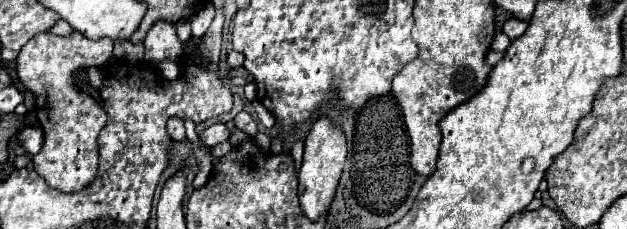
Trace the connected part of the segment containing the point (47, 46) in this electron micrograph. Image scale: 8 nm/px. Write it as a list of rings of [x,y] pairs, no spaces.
[[[80,32],[70,36],[36,34],[24,44],[16,58],[20,82],[36,96],[36,118],[44,130],[44,146],[34,156],[34,170],[50,188],[80,192],[98,176],[98,134],[106,124],[106,110],[76,84],[76,74],[90,66],[104,66],[112,58],[110,38],[86,38]]]

